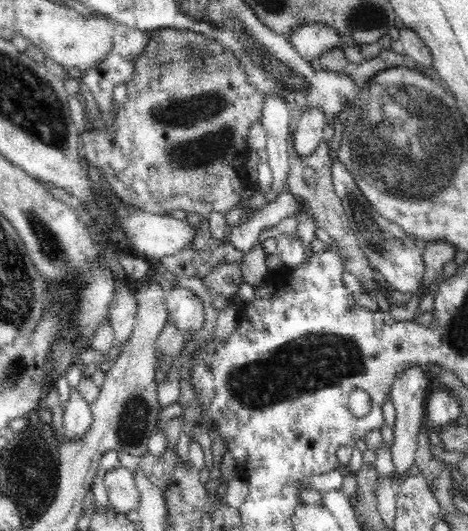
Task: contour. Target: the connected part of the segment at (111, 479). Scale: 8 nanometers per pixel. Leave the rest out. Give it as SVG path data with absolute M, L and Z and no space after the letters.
M116 468L107 471L103 477L109 505L119 512L128 515L129 512L138 509L140 502L140 491L136 489L134 475L128 468Z

